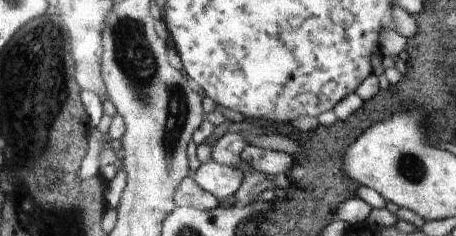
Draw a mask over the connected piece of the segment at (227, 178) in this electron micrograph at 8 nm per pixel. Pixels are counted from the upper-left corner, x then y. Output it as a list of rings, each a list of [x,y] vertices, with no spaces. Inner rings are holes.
[[[215,161],[201,164],[195,174],[190,173],[199,188],[216,196],[222,203],[230,202],[241,186],[244,174],[241,170]]]

